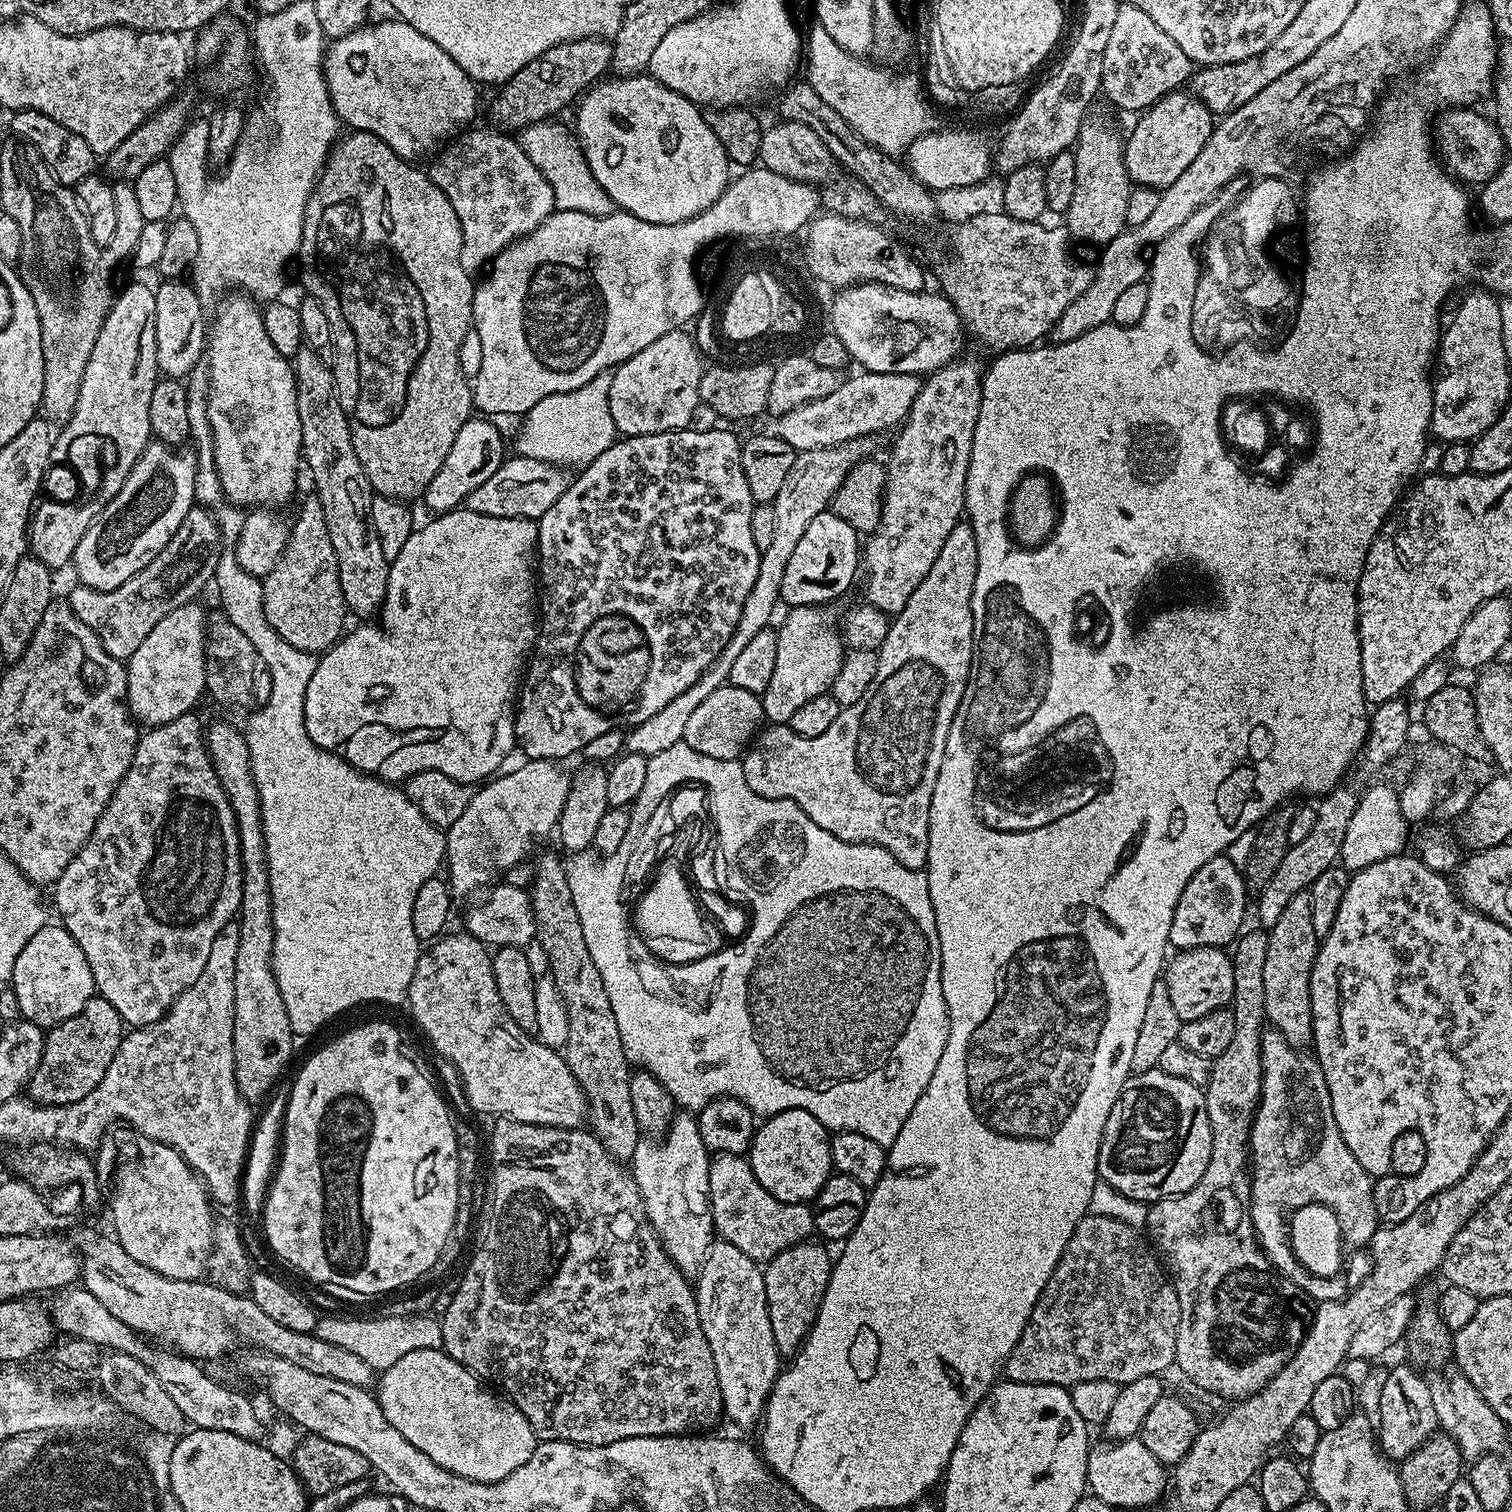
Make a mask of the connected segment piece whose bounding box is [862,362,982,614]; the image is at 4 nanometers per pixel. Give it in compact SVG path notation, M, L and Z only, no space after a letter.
M945 364L921 383L920 393L914 398L907 420L895 433L892 457L886 460L888 477L884 479L882 489L880 524L862 548L862 572L868 575L864 580L863 599L878 610L895 614L910 602L910 594L914 594L926 574L930 574L930 566L934 566L934 558L938 558L950 530L961 523L970 450L974 446L974 426L980 413L981 379L981 369L972 364Z

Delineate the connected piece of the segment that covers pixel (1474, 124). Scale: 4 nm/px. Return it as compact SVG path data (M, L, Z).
M1460 106L1448 110L1440 122L1434 126L1434 144L1438 149L1438 160L1445 172L1457 182L1465 185L1483 186L1498 174L1506 159L1503 136L1495 123L1480 112L1472 112L1471 107Z

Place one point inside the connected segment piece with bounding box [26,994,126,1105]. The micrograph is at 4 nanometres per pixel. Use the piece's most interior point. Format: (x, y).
(77, 1054)

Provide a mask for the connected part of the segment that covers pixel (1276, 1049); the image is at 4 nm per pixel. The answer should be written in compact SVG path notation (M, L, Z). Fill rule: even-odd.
M1261 1031L1260 1103L1252 1118L1250 1141L1250 1211L1252 1229L1269 1265L1285 1277L1298 1272L1289 1240L1289 1217L1306 1206L1304 1200L1308 1200L1308 1196L1316 1196L1316 1204L1332 1208L1345 1241L1350 1242L1355 1236L1364 1242L1371 1241L1378 1227L1372 1201L1373 1177L1368 1176L1347 1149L1335 1122L1330 1096L1324 1096L1324 1092L1304 1092L1304 1088L1326 1085L1315 1055L1306 1053L1290 1046L1278 1031ZM1316 1148L1320 1148L1320 1152L1316 1152ZM1300 1156L1304 1156L1304 1160L1300 1160Z

